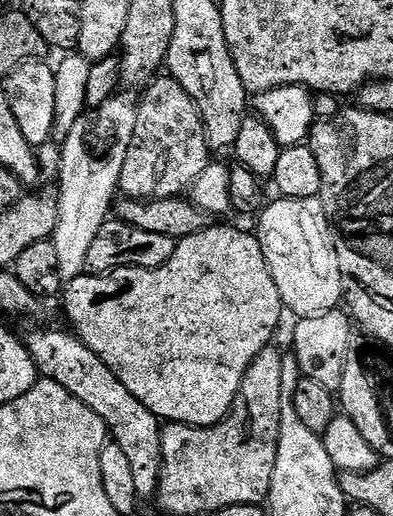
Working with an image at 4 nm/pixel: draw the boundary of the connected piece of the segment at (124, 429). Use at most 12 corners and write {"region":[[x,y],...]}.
{"region":[[73,331],[24,343],[128,457],[139,497],[162,476],[158,417]]}

